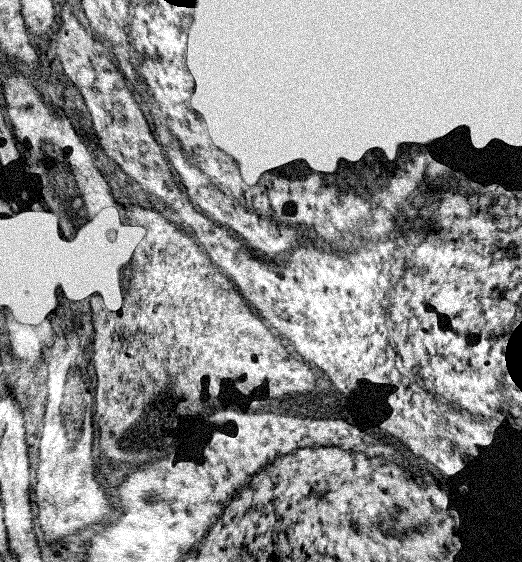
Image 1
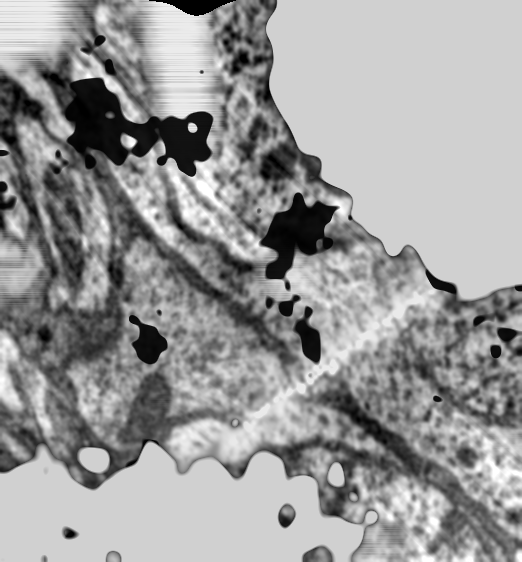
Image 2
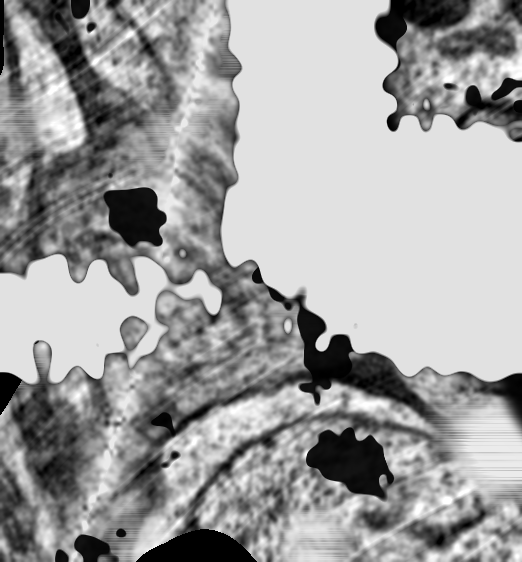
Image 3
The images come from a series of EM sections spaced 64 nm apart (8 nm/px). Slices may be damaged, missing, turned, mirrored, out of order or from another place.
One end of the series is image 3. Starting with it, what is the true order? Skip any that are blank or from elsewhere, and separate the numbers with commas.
3, 1, 2

